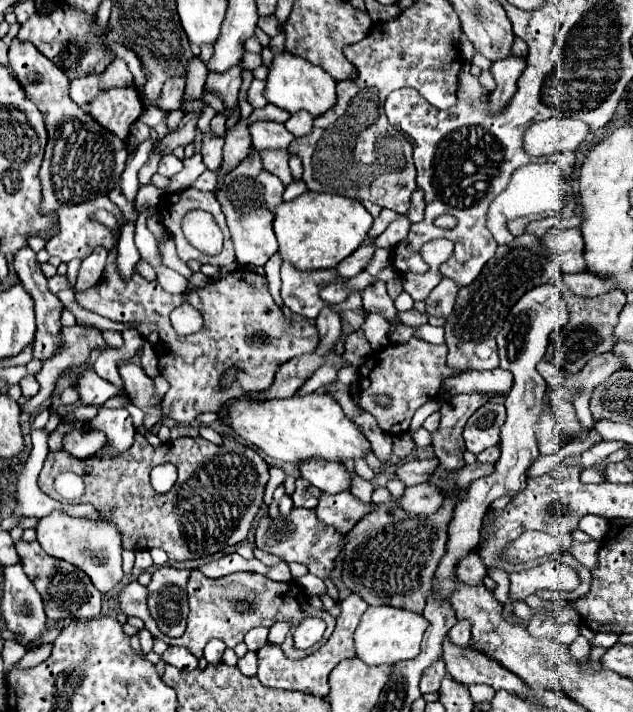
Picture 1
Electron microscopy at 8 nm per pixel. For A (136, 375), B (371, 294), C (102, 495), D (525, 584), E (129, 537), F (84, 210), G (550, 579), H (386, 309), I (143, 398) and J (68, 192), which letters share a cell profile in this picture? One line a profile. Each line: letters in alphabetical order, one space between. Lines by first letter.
A I
B H
C E
D G
F
J

